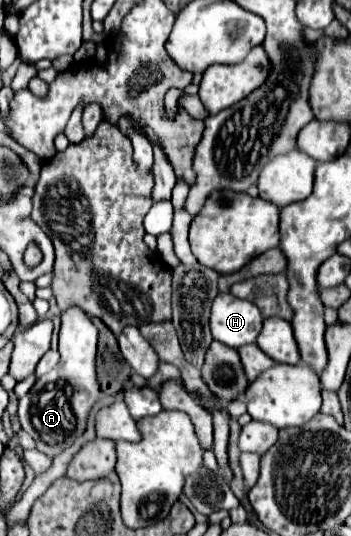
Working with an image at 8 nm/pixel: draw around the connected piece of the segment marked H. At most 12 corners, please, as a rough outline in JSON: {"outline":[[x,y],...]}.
{"outline":[[231,293],[213,301],[209,323],[233,349],[255,343],[263,315]]}

